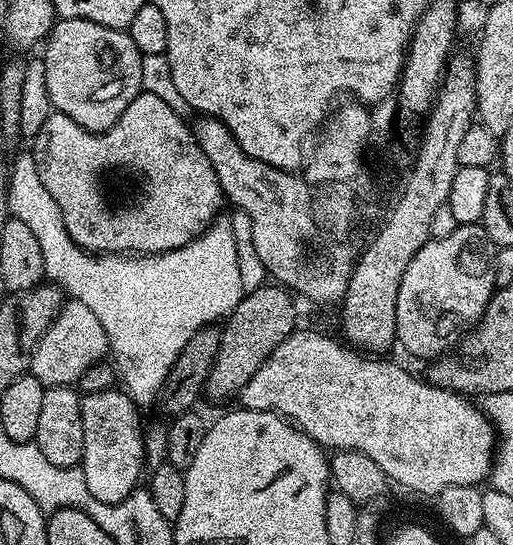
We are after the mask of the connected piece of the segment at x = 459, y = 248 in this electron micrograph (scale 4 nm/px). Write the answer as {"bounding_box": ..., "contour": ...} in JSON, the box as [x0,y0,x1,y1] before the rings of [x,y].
{"bounding_box":[397,223,497,361],"contour":[[[461,223],[449,237],[428,239],[426,245],[417,249],[405,277],[401,277],[401,289],[397,289],[397,333],[398,346],[404,347],[419,359],[434,361],[448,354],[460,342],[464,332],[474,331],[485,313],[491,296],[497,290],[495,282],[495,252],[491,239],[479,223]]]}

